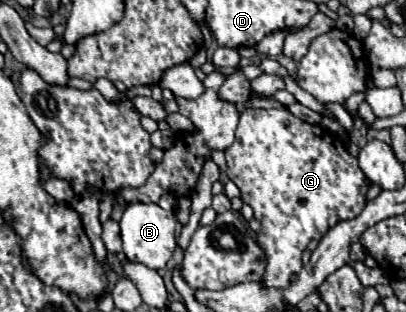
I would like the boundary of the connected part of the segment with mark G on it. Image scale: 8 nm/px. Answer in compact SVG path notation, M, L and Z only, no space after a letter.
M287 107L271 109L245 109L239 119L235 133L235 143L225 149L227 159L227 177L239 187L243 203L251 205L255 219L261 223L257 233L257 245L265 251L265 273L261 283L265 287L287 289L293 273L299 273L303 267L301 255L307 249L311 239L323 237L333 225L357 217L365 207L367 183L361 173L357 159L349 155L347 145L339 141L331 129L323 125L309 125L303 119L297 119Z

